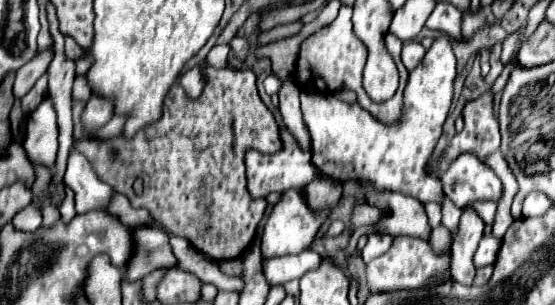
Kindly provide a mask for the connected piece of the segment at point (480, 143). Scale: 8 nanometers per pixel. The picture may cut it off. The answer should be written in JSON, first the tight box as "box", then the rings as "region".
{"box":[430,93,500,177],"region":[[[486,93],[480,99],[466,103],[464,123],[466,123],[464,131],[458,133],[444,149],[444,153],[430,163],[430,167],[436,167],[438,177],[448,169],[452,159],[456,159],[460,153],[474,153],[480,159],[484,159],[484,155],[500,147],[498,121],[492,113],[492,93]]]}

